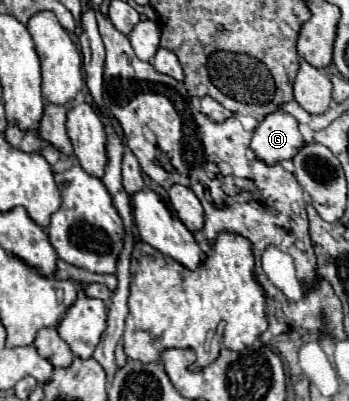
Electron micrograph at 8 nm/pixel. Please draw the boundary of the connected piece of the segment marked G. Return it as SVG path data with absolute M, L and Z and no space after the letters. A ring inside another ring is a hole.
M274 112L268 114L254 130L250 148L260 162L278 164L292 160L294 154L304 146L304 138L298 130L298 122L290 114Z

